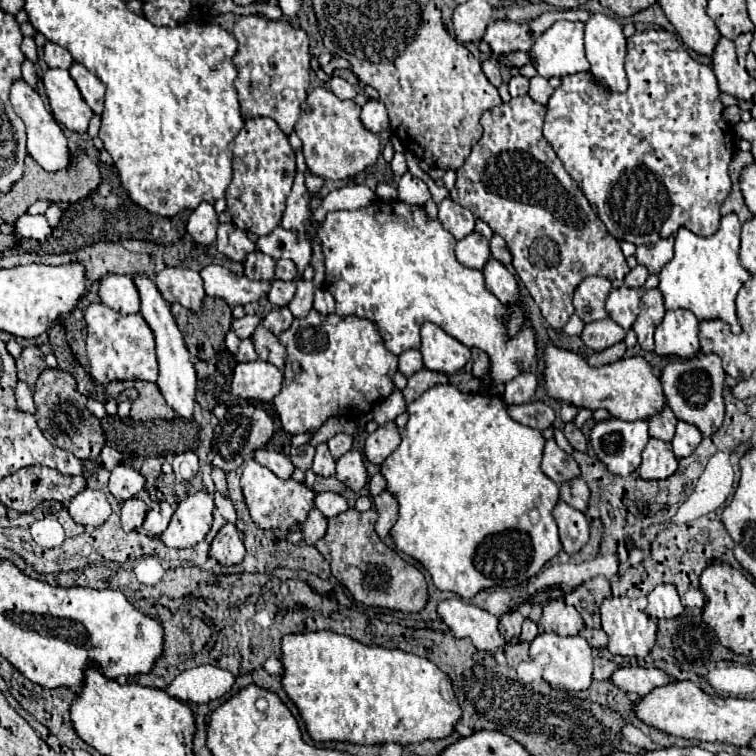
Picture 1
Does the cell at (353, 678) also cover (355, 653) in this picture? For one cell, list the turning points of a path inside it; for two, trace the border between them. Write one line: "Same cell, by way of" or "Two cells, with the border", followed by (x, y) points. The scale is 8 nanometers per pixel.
Same cell, by way of (350, 665)

